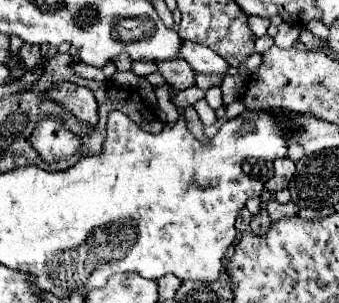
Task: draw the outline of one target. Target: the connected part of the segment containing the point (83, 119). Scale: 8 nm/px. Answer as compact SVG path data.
M60 83L56 87L46 89L46 95L64 105L68 113L72 113L82 125L86 127L96 127L98 123L98 105L88 87L80 87L74 83Z

